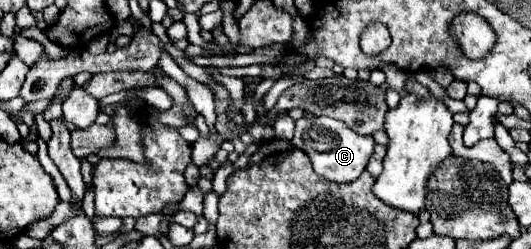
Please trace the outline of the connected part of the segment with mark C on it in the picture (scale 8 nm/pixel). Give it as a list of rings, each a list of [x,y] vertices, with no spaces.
[[[301,117],[295,121],[295,137],[291,139],[291,145],[309,155],[317,175],[331,179],[335,183],[351,183],[365,171],[367,159],[373,155],[375,141],[373,137],[359,135],[353,129],[349,129],[343,121],[331,117]]]

